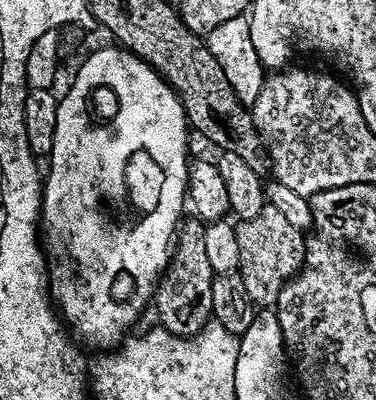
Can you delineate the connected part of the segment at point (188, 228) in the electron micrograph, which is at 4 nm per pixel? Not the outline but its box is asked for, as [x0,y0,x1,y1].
[154,219,212,337]

